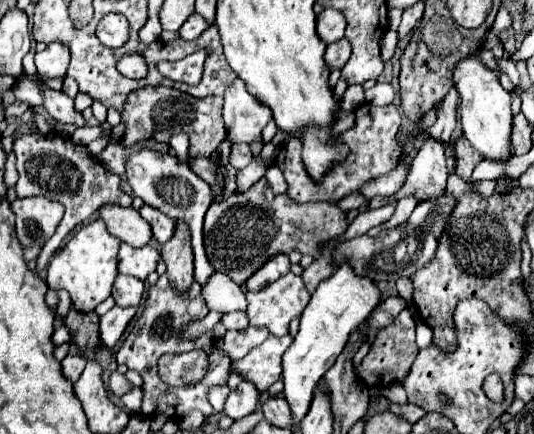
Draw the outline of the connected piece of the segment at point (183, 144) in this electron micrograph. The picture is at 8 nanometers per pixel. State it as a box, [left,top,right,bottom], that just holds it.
[169,134,189,164]

